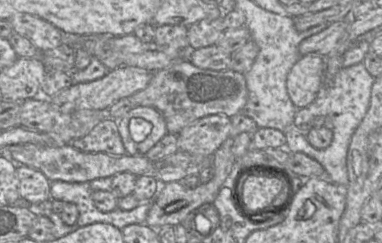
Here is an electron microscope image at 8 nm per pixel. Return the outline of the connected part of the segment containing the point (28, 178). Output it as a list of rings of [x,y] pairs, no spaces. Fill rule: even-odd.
[[[18,166],[17,177],[22,200],[31,205],[50,199],[51,181],[41,171],[28,166]]]

